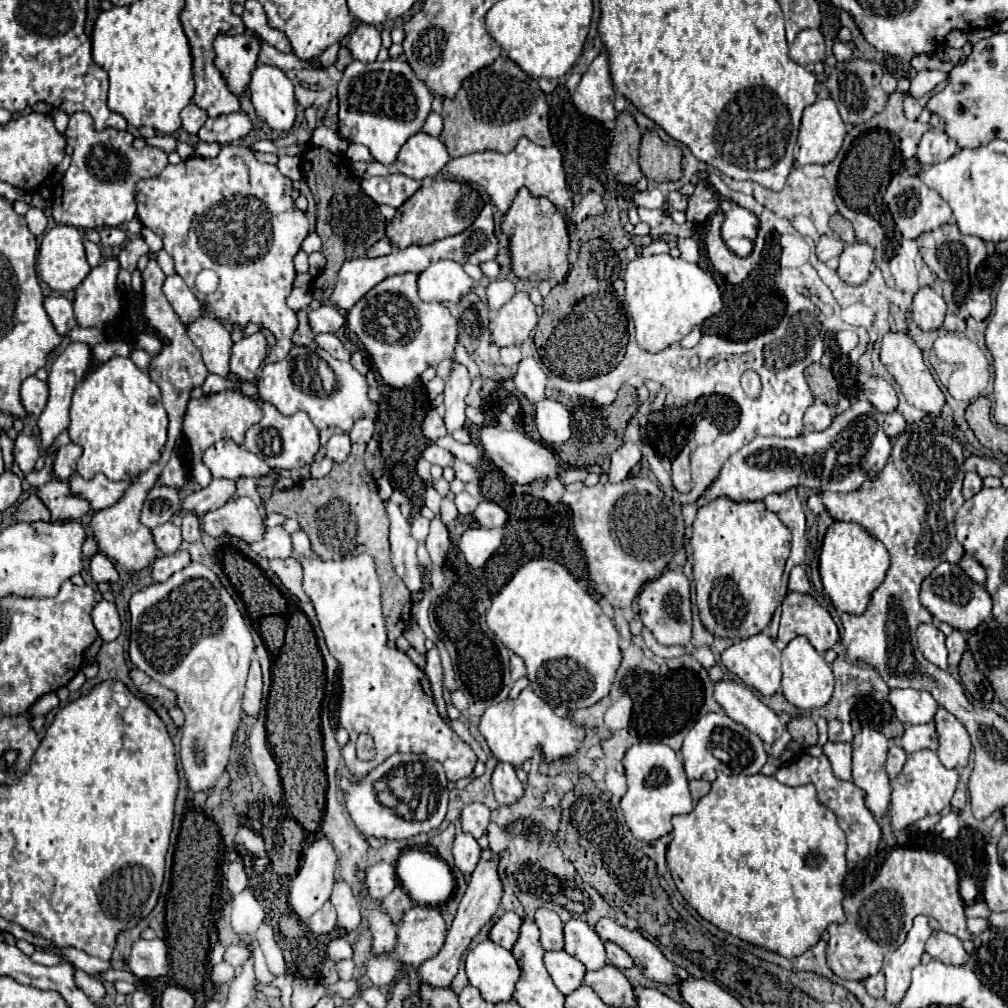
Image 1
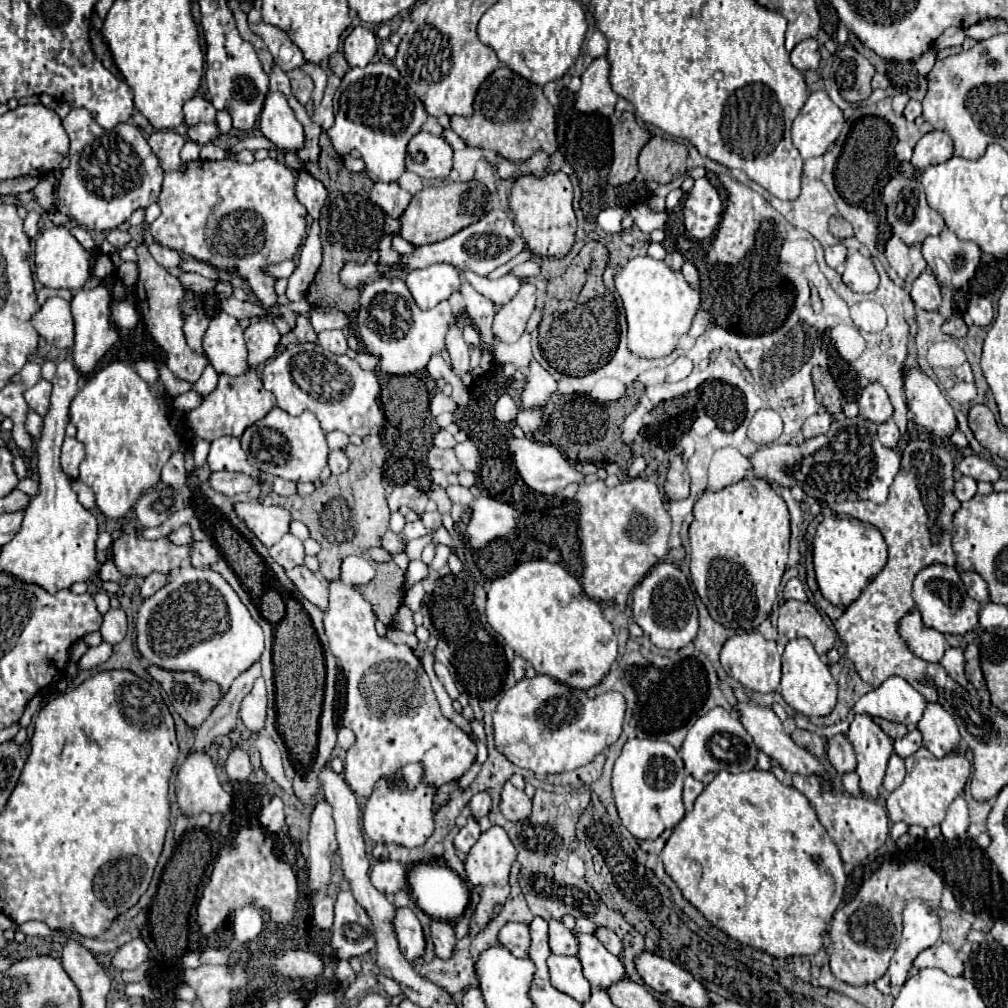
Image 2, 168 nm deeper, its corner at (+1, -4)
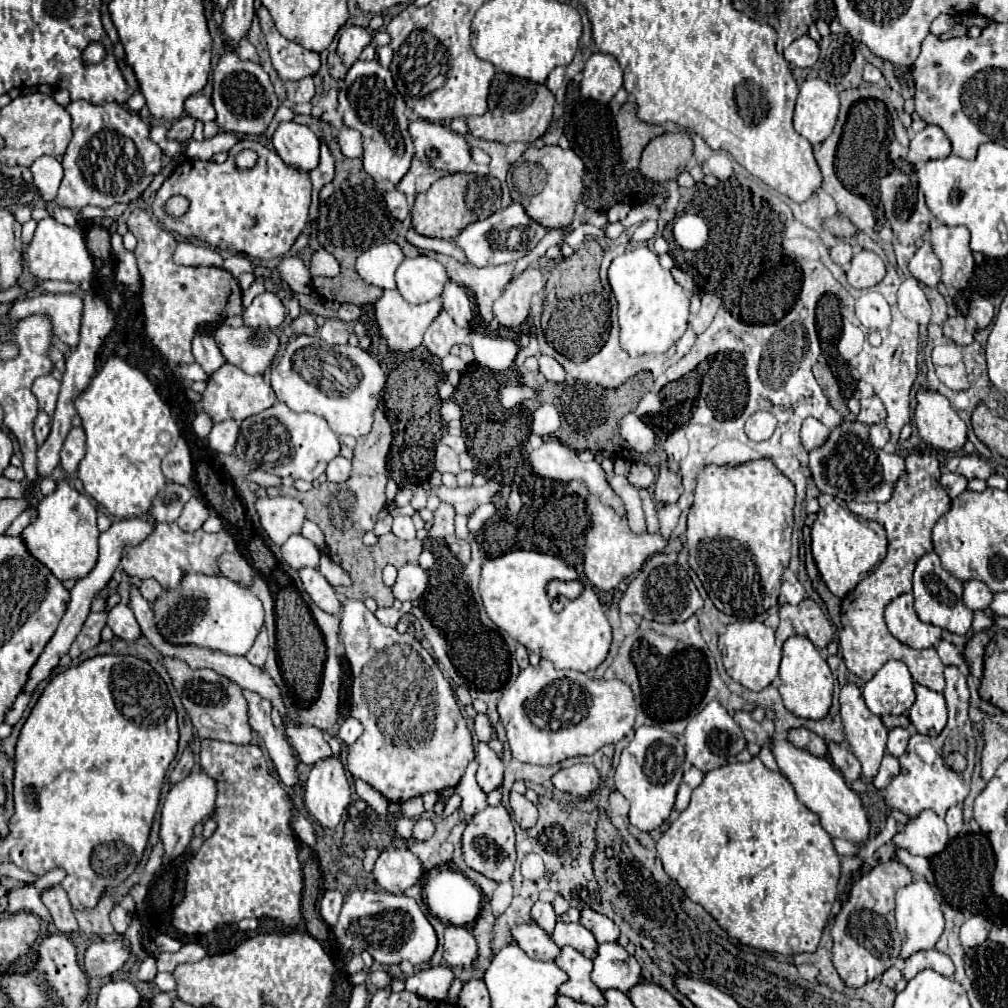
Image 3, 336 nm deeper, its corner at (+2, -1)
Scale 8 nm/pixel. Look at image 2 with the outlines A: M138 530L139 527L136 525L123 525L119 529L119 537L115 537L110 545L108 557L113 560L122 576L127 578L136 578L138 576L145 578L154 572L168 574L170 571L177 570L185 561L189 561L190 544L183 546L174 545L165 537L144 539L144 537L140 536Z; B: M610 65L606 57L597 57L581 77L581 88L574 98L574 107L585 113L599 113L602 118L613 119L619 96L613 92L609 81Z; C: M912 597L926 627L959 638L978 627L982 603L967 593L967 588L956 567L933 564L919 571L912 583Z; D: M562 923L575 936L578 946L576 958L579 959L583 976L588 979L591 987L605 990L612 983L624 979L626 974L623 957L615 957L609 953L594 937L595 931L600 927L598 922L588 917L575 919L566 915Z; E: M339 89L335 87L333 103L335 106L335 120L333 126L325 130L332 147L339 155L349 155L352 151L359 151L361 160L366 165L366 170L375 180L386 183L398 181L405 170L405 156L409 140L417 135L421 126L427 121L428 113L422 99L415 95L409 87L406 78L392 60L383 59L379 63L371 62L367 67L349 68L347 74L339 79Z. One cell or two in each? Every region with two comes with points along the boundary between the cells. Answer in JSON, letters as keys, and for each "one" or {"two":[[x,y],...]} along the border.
{"A":"one","B":"one","C":"one","D":{"two":[[576,919],[574,927],[578,931],[593,935]]},"E":"one"}

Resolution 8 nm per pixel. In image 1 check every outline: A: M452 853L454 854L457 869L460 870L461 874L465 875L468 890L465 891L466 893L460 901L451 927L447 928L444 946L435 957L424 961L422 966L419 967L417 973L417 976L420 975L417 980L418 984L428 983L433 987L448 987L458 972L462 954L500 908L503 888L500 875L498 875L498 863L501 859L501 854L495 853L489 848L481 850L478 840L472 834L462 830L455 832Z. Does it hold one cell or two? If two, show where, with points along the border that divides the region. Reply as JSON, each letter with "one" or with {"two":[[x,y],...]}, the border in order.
{"A":{"two":[[481,850],[477,863],[469,875],[469,880]]}}

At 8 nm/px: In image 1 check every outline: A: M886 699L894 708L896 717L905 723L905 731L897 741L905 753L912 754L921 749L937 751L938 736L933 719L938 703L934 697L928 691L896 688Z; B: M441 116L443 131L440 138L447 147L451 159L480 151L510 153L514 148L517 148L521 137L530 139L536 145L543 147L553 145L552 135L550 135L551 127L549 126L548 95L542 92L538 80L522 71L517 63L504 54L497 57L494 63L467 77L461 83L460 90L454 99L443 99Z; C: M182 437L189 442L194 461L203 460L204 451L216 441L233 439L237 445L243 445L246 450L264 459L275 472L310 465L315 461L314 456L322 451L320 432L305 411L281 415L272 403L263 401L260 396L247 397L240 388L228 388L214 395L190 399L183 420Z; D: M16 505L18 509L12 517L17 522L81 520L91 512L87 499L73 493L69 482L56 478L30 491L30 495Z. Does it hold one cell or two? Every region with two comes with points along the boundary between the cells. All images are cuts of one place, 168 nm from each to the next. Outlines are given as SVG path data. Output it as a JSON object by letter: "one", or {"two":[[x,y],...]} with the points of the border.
{"A":{"two":[[932,721],[918,723],[905,724]]},"B":"one","C":{"two":[[264,401],[260,407],[262,415],[259,421],[255,422],[245,432],[243,444]]},"D":{"two":[[34,490],[35,494],[49,511],[51,519]]}}

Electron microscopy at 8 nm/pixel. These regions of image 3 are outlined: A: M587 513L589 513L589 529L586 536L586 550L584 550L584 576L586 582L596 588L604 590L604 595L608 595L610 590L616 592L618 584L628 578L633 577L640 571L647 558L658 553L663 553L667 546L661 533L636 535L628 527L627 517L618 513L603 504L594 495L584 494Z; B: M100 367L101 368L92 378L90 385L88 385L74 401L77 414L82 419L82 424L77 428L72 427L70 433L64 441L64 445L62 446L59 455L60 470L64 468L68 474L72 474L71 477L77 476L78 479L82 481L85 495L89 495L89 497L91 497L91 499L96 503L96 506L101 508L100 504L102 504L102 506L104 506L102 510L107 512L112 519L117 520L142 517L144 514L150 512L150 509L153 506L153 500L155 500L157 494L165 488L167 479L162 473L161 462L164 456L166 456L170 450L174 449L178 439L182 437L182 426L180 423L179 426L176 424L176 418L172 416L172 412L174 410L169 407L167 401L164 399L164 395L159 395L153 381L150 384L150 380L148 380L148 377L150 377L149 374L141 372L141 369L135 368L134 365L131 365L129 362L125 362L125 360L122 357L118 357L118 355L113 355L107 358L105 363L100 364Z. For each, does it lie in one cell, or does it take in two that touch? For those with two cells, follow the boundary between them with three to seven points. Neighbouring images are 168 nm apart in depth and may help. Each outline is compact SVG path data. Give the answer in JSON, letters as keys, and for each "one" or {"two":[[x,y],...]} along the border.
{"A":"one","B":{"two":[[81,424],[86,437],[85,453],[76,468],[76,475]]}}

